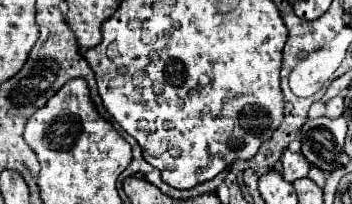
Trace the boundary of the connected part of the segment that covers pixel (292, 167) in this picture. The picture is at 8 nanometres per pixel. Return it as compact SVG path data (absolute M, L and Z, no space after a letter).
M285 148L283 150L283 154L281 154L281 164L283 164L283 178L287 180L287 182L293 182L293 180L297 180L297 178L303 178L303 176L307 176L307 172L309 172L309 162L305 160L305 156L301 156L301 154L293 154L289 148Z

